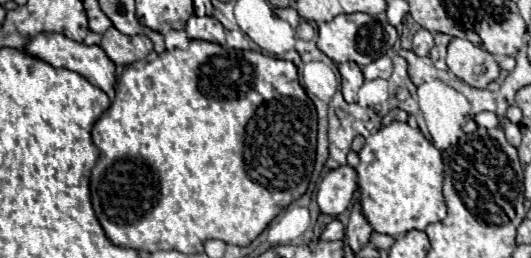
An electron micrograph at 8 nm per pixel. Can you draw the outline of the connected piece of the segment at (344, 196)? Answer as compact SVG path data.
M350 164L330 170L318 190L318 206L324 214L340 216L352 202L354 192L358 190L358 174Z

